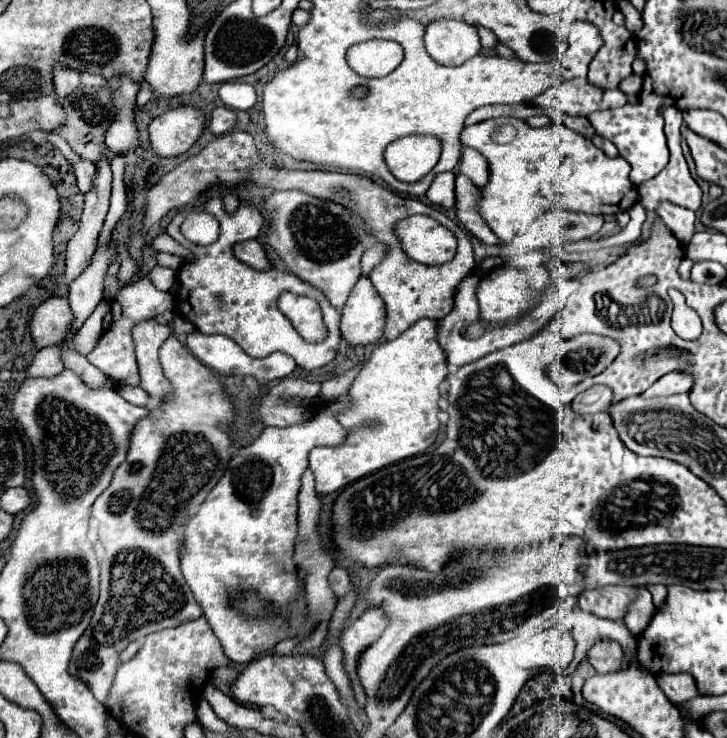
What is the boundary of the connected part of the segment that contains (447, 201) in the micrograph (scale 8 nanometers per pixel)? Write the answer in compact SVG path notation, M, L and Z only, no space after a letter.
M445 172L439 174L431 188L427 190L427 198L429 202L443 206L443 208L455 208L455 174L453 172Z

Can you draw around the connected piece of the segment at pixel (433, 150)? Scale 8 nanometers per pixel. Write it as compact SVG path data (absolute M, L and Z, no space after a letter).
M405 136L385 150L391 174L401 182L417 182L429 174L441 155L441 144L433 136Z

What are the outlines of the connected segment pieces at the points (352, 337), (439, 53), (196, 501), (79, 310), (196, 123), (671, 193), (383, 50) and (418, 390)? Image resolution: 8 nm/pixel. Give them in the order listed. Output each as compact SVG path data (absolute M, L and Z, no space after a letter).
M359 278L341 316L341 336L351 348L377 344L385 328L385 304L367 278Z
M437 20L425 30L425 48L439 64L457 66L481 52L475 26L457 20Z
M177 316L173 334L163 342L159 350L159 360L164 375L171 380L171 396L143 418L135 432L131 434L131 448L127 460L115 470L111 486L93 504L93 518L99 522L99 538L105 546L105 556L101 558L101 592L95 604L95 612L89 628L77 640L69 672L83 680L99 702L105 700L115 670L119 666L119 654L133 640L143 640L147 634L177 626L199 618L201 606L195 602L191 588L185 584L179 568L179 542L181 528L197 512L201 502L221 480L231 460L229 454L229 434L219 420L233 420L233 398L227 394L225 386L213 376L213 372L201 364L177 338L177 332L193 332L195 326Z
M97 244L91 264L69 286L69 304L75 312L73 334L91 316L95 306L103 300L103 278L111 264L111 244Z
M175 108L151 122L151 146L159 156L179 156L193 146L203 128L203 112L197 112L197 108Z
M665 108L663 112L664 120L664 133L667 139L667 146L669 146L669 164L665 170L661 170L655 178L647 180L645 184L641 184L637 188L639 192L639 200L645 208L651 208L653 212L657 210L657 206L661 202L671 202L671 204L677 204L677 206L683 206L693 211L697 211L701 206L701 188L699 184L691 178L691 172L687 168L687 162L683 158L683 152L681 152L681 134L679 134L679 128L683 124L683 118L681 118L681 112L677 108Z
M367 40L347 52L349 66L365 78L381 78L393 72L403 60L403 48L391 40Z
M429 318L417 320L399 338L389 340L385 344L377 344L377 348L371 352L371 358L359 370L359 374L355 376L349 388L353 406L337 416L337 420L343 422L343 428L347 430L345 442L341 446L317 446L309 452L309 468L315 474L319 494L331 494L343 490L343 486L353 484L363 476L373 474L389 464L423 454L435 442L439 432L439 418L437 418L439 412L437 402L441 398L439 386L449 374L447 356L437 342L437 326L439 320L429 320Z

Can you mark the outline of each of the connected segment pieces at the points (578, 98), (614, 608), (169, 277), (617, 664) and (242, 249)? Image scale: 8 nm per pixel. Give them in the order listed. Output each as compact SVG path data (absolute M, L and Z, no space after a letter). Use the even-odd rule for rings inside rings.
M573 78L551 86L539 94L533 104L555 108L569 116L589 116L597 110L625 106L627 96L621 90L599 90L597 86L589 86L585 78Z
M608 586L608 588L584 591L577 605L585 605L583 612L591 612L599 618L621 622L625 618L631 602L635 600L635 590L645 586ZM601 603L601 604L585 604Z
M155 266L147 276L153 282L153 286L159 290L169 290L175 282L175 272L165 268L165 266Z
M599 642L597 646L591 648L589 652L589 662L599 674L609 674L609 672L621 672L623 670L623 650L619 648L617 642Z
M257 240L237 242L237 244L233 244L233 252L241 262L245 262L245 264L257 268L257 270L269 270L271 268L271 264L267 260L267 254Z

